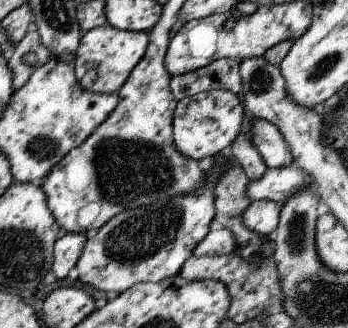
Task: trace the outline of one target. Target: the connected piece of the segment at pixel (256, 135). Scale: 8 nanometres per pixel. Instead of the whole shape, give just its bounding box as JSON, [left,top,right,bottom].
[248,116,292,168]

